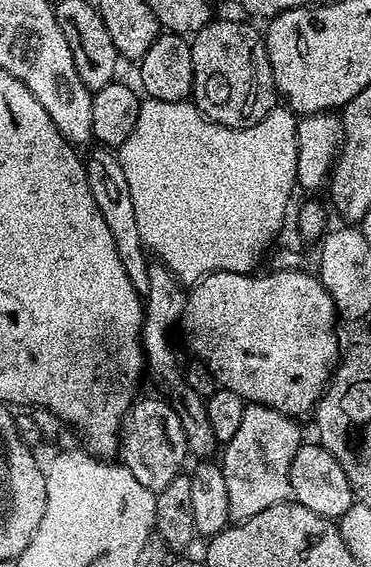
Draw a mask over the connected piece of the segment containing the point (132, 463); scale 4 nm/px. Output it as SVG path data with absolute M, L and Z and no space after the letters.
M143 397L134 400L122 422L121 457L131 475L147 490L158 493L180 476L185 457L188 456L186 436L174 409L164 398Z

